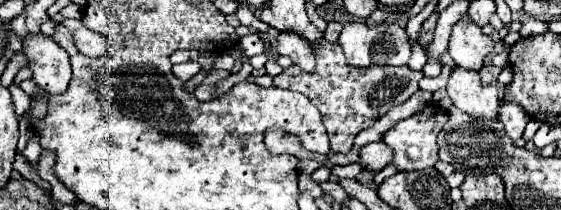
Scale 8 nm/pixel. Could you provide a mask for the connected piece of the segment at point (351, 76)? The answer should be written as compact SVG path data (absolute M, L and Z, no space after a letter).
M326 39L316 43L314 57L316 69L312 73L304 73L298 65L290 65L274 77L274 85L280 89L300 91L316 105L316 109L322 113L322 123L334 153L348 153L354 145L356 133L372 127L374 121L386 115L394 105L410 99L418 91L418 81L422 77L422 71L410 71L408 67L352 67L346 63L340 43L330 43Z

